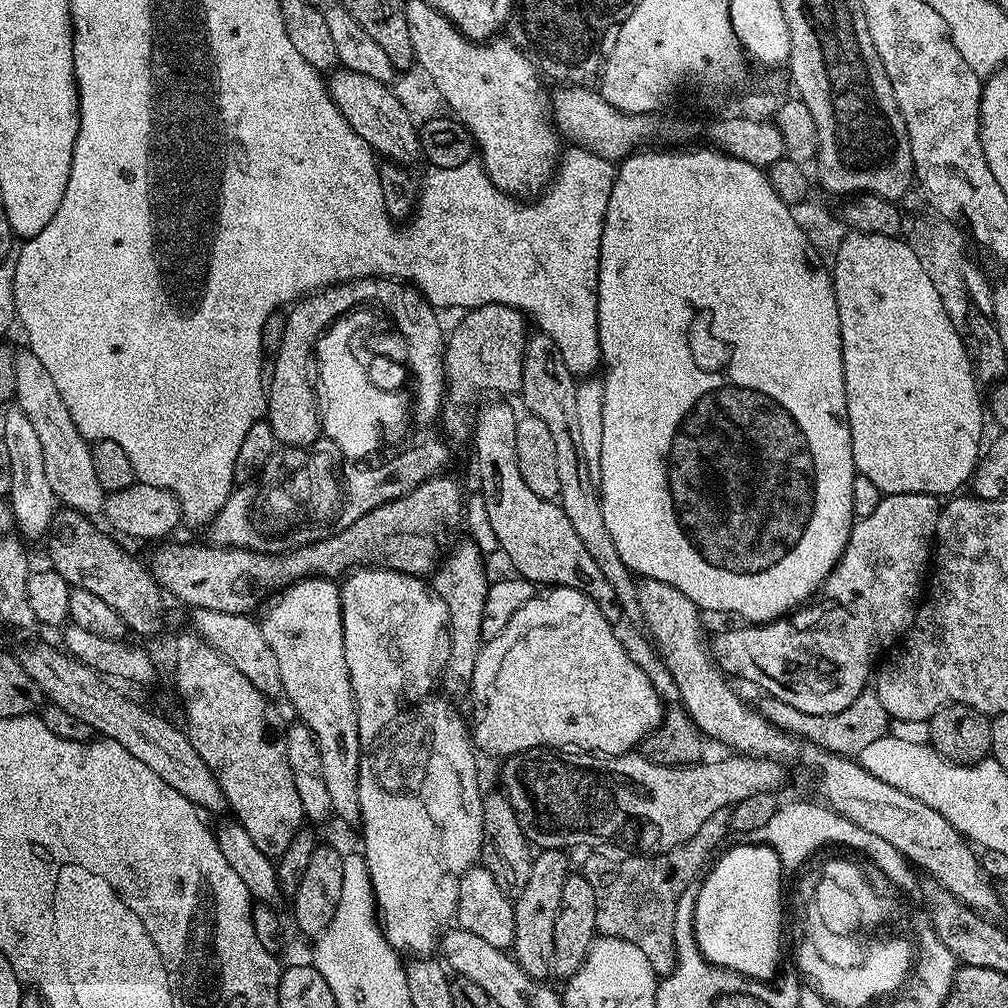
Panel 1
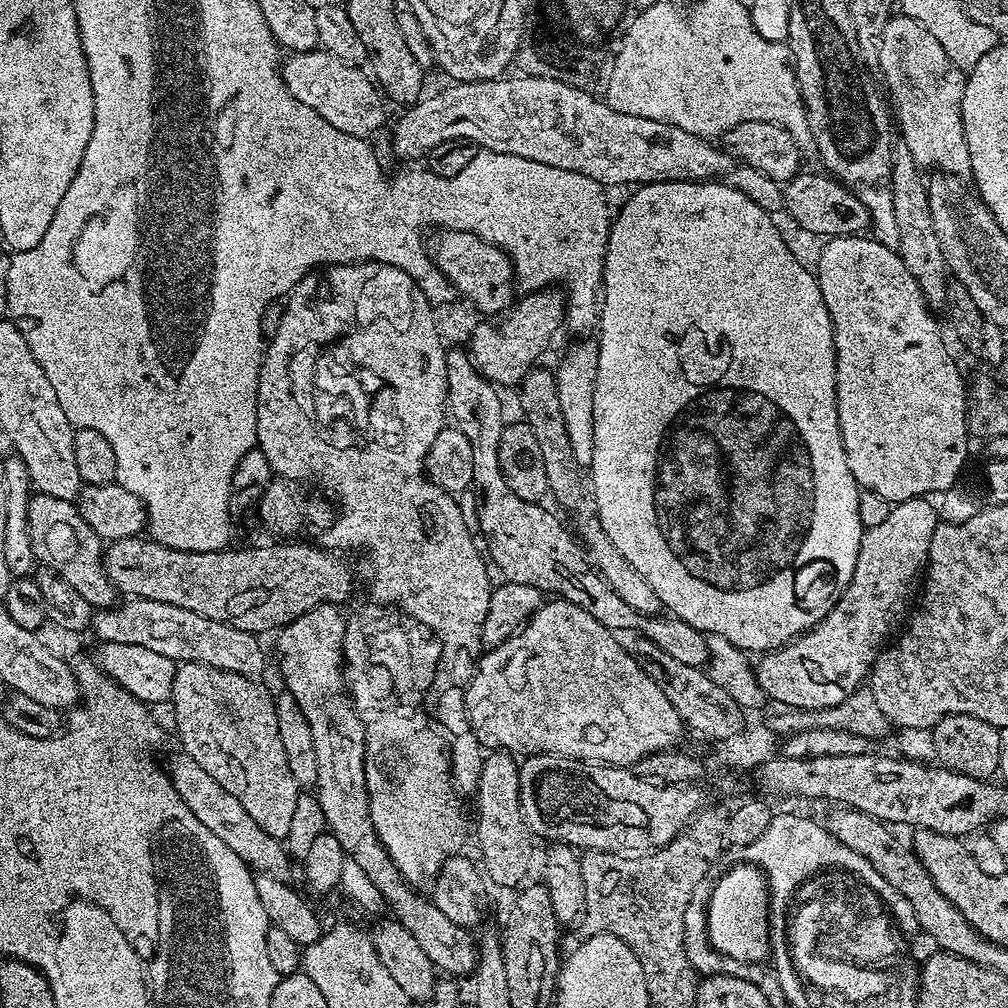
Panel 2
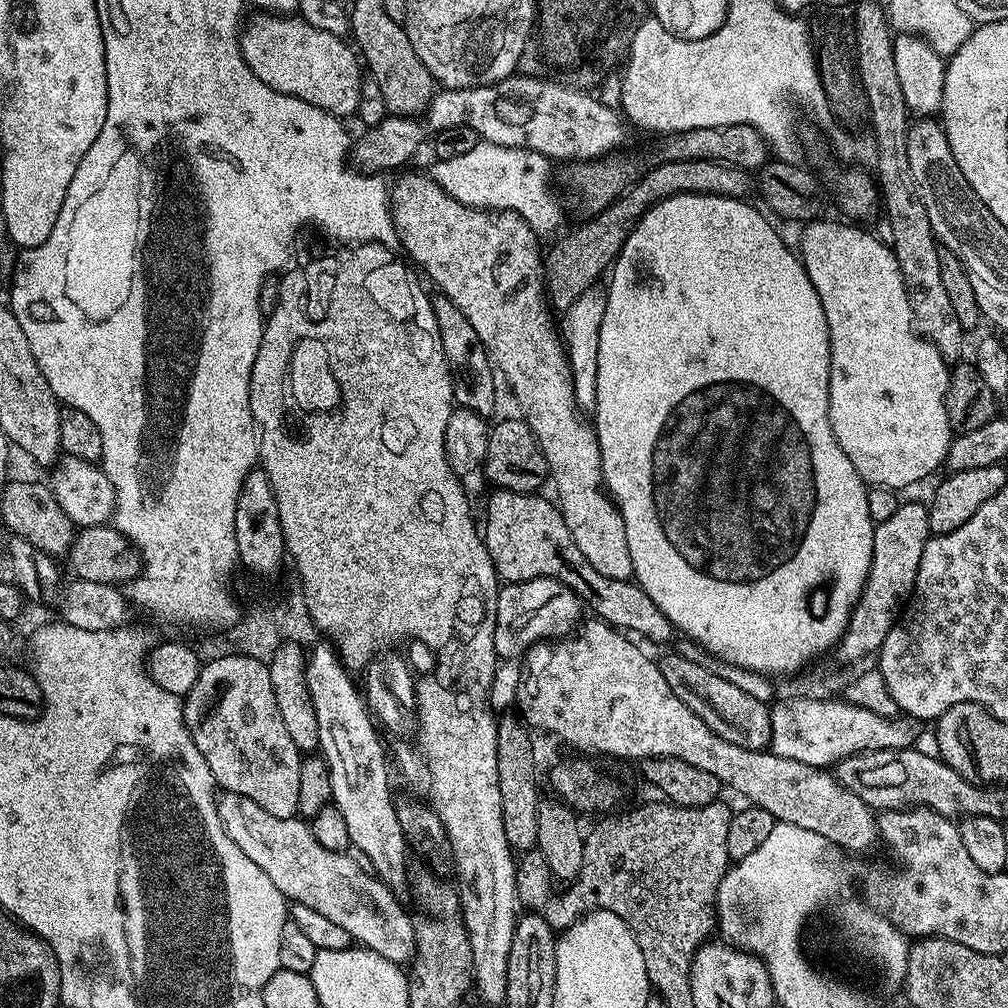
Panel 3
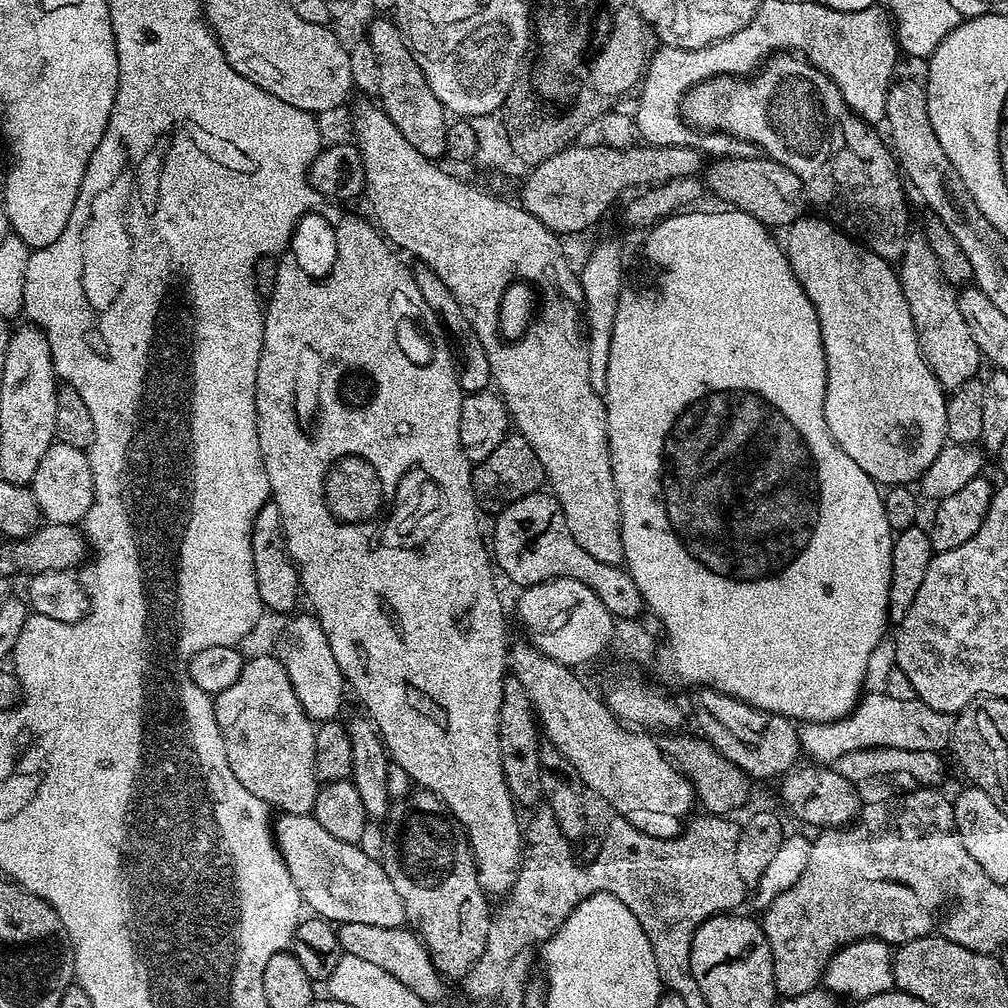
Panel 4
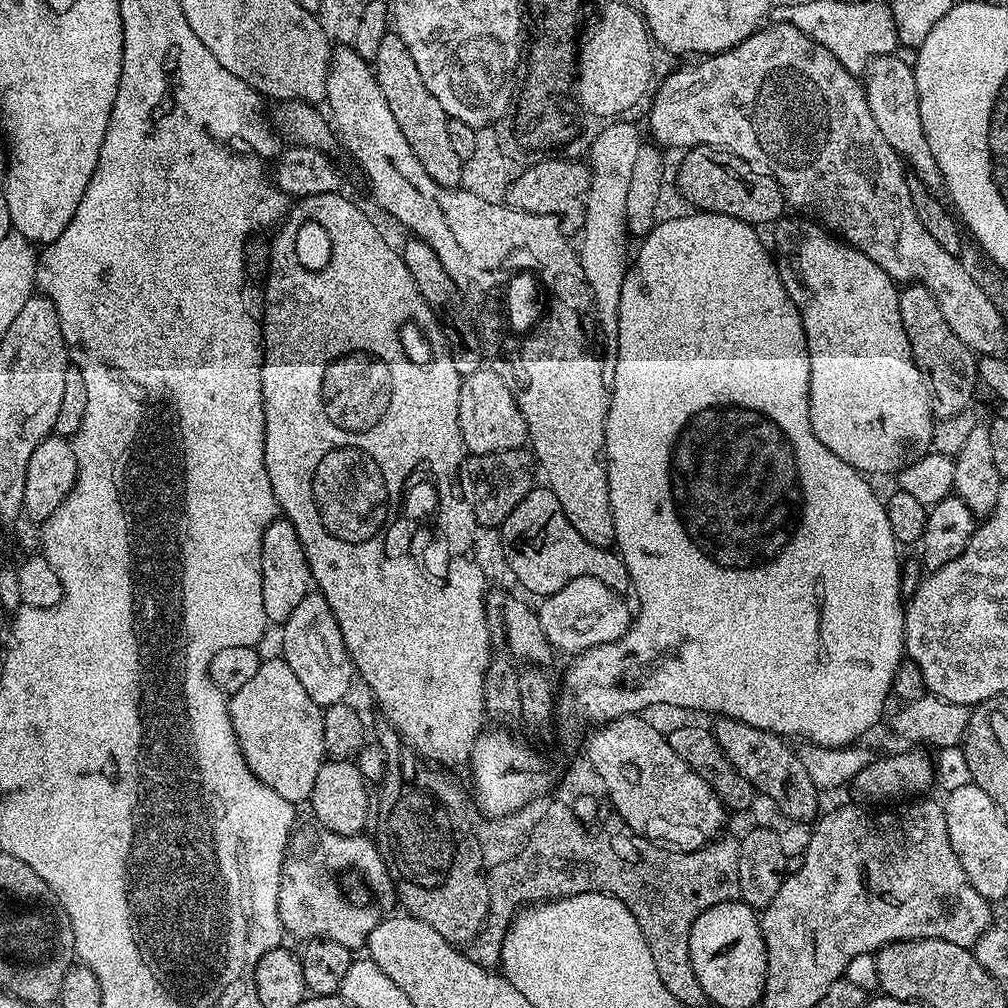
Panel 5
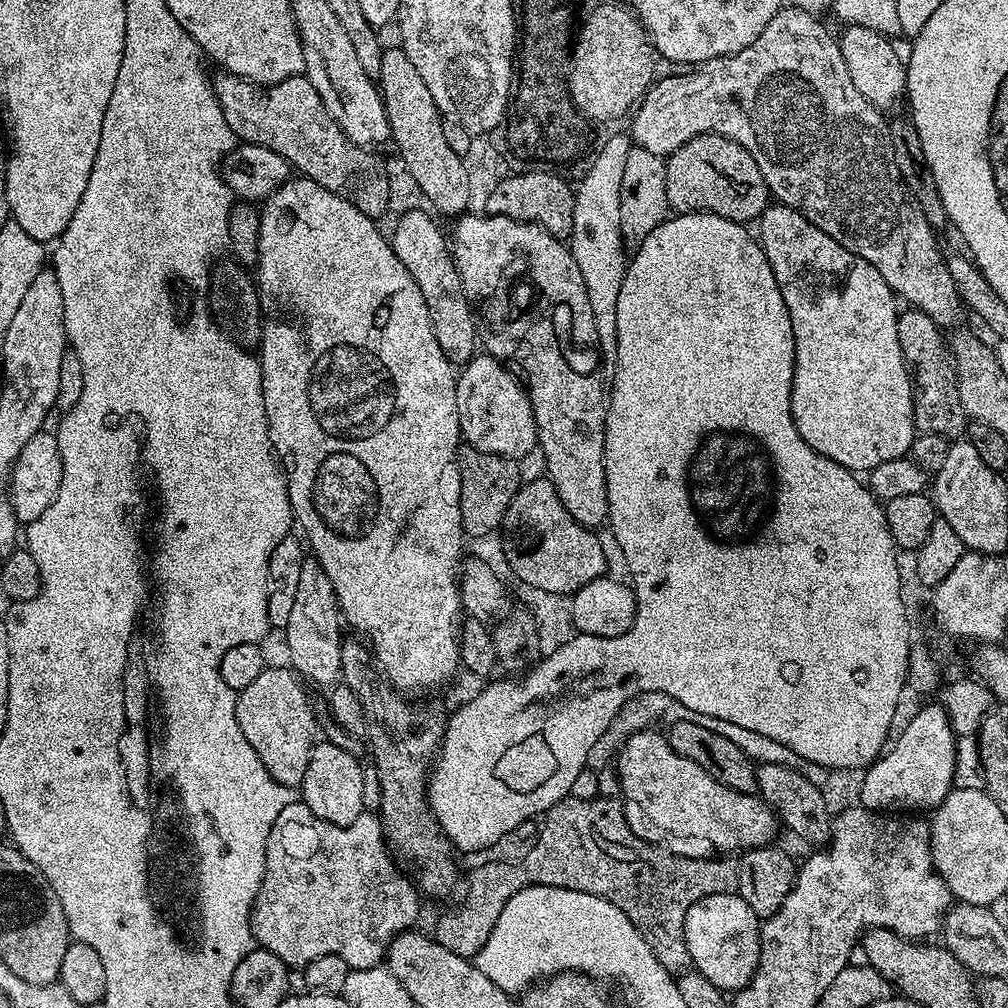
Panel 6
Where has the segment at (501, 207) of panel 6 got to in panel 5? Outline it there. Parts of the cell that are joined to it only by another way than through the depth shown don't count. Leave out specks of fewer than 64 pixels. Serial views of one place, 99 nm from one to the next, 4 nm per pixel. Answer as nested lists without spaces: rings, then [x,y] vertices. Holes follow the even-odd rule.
[[[583,159],[579,160],[550,160],[527,165],[517,175],[516,181],[508,188],[506,203],[510,208],[517,208],[539,216],[555,216],[562,218],[565,233],[576,234],[584,227],[586,214],[586,186],[582,184]]]

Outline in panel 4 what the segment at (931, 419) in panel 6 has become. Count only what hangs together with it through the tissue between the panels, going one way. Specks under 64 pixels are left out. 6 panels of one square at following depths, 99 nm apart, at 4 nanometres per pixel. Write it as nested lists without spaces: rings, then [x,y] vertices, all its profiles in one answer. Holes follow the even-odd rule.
[[[923,235],[914,236],[904,240],[904,252],[898,261],[902,294],[906,294],[910,318],[914,318],[914,330],[924,361],[930,366],[940,387],[951,390],[977,375],[976,371],[982,365],[980,348],[970,334],[970,326],[966,326],[966,320],[962,318],[957,289],[945,280],[938,258],[934,258],[934,250],[930,250]]]

